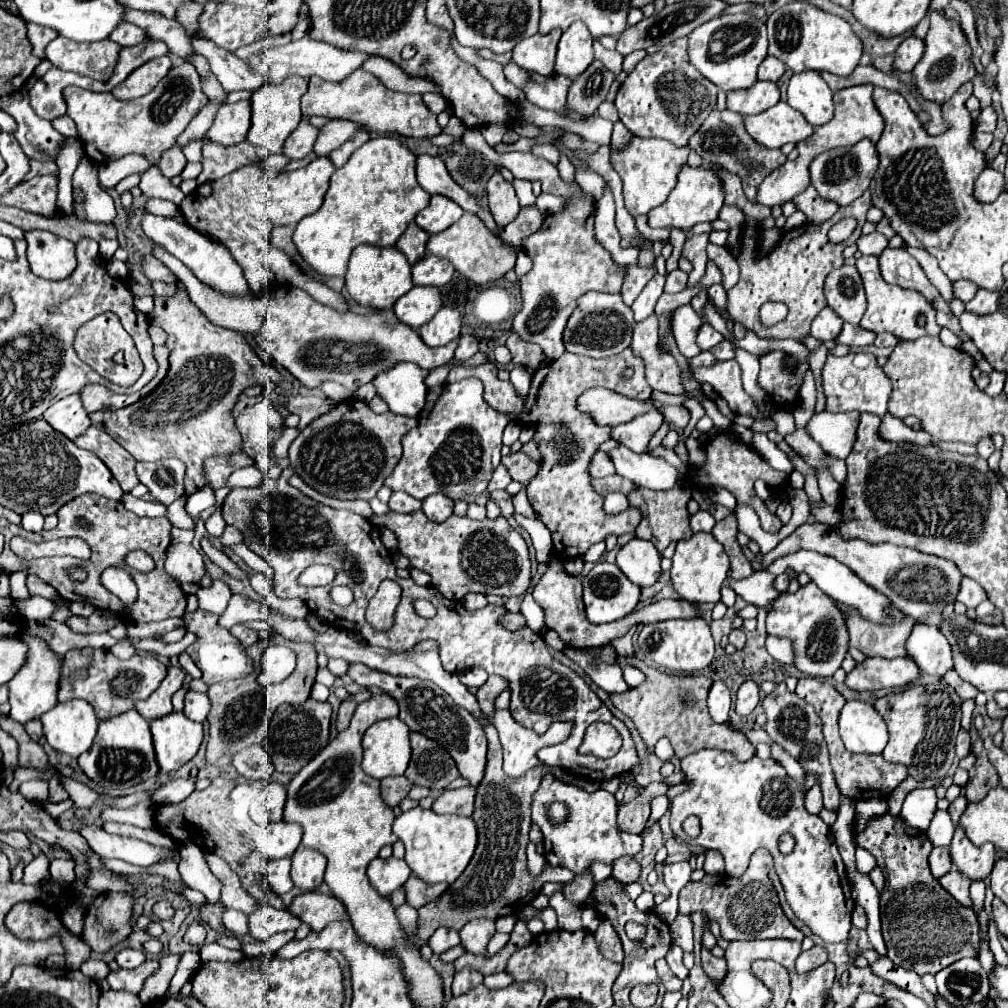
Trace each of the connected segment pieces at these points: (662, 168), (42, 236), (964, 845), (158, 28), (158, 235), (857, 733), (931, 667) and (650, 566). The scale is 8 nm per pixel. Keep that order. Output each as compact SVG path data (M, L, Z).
M633 136L629 144L625 144L619 150L611 148L611 164L615 172L621 176L625 208L629 210L631 216L645 214L645 210L653 210L667 200L669 190L675 188L681 166L687 164L687 154L689 146L677 148L675 144L661 138L637 138L637 136Z
M25 232L25 240L29 242L27 260L31 264L31 272L45 280L65 280L77 266L75 244L61 236L53 236L51 232Z
M955 828L955 836L951 842L951 858L957 870L971 878L971 880L985 880L995 864L995 846L993 844L983 844L975 846L971 840L965 836L963 828Z
M125 8L125 18L143 28L151 40L161 40L169 46L169 50L181 58L193 54L193 48L189 46L189 40L185 38L185 30L179 24L173 24L173 20L163 18L161 14L153 12L139 12L139 10L127 10Z
M149 212L143 218L143 230L145 230L147 238L161 244L167 252L171 252L175 258L179 258L201 282L209 284L211 288L221 290L221 292L229 292L229 294L249 292L249 286L247 286L247 282L243 278L241 266L233 260L231 252L223 244L209 240L207 236L195 232L193 228L189 228L185 224L175 222L173 218L155 216L155 214L149 214Z
M851 700L839 716L839 732L849 752L881 754L887 744L887 726L873 704Z
M917 624L907 640L907 652L913 656L921 672L943 676L953 670L953 652L947 638L937 626Z
M633 538L617 552L617 566L637 586L647 588L659 580L661 554L649 540Z

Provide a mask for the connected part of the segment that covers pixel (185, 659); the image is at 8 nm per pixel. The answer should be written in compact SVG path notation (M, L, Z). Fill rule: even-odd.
M183 652L183 654L181 654L179 664L181 664L181 668L183 668L185 672L189 672L193 678L201 678L201 670L195 666L195 662L191 660L191 656L189 656L187 652Z

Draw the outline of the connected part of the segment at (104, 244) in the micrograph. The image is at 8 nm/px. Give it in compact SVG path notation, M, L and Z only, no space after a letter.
M102 239L99 242L99 254L105 261L112 259L113 254L118 249L119 243L117 239Z

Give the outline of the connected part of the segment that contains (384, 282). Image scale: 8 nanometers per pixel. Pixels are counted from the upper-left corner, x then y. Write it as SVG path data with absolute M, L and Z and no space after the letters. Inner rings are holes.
M359 244L351 252L345 282L351 298L357 304L369 308L391 308L403 294L407 294L413 288L411 264L405 260L405 254L399 252L395 246L377 248L373 244Z

